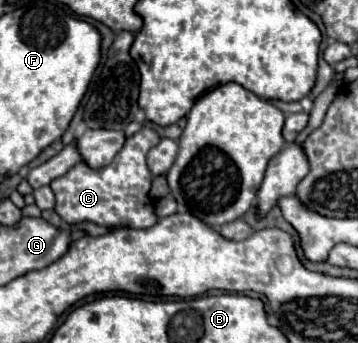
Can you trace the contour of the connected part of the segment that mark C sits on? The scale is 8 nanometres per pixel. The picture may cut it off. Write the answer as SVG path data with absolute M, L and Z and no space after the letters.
M142 128L132 138L126 140L122 150L114 160L100 168L90 170L86 164L76 164L64 176L50 182L50 188L56 194L56 212L58 216L74 226L80 222L94 222L100 226L130 226L130 228L150 228L156 224L154 204L148 198L152 174L146 166L146 154L160 142L160 136L152 128Z

